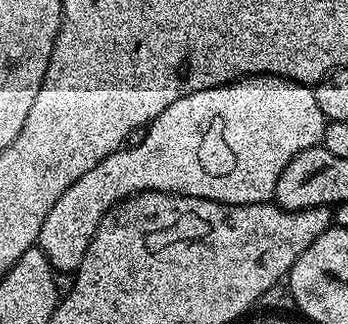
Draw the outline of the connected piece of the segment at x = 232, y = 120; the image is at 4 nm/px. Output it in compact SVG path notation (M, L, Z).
M254 75L221 87L190 93L174 101L170 109L162 109L160 116L147 124L146 141L113 151L101 163L94 165L90 173L78 177L78 181L74 181L74 185L54 201L54 209L50 209L50 213L46 213L46 221L42 221L38 246L46 253L53 272L75 273L82 265L82 257L104 214L123 199L142 191L170 191L230 205L269 202L278 185L278 177L282 177L282 169L290 165L294 156L323 144L325 122L311 86L279 79L276 75Z

